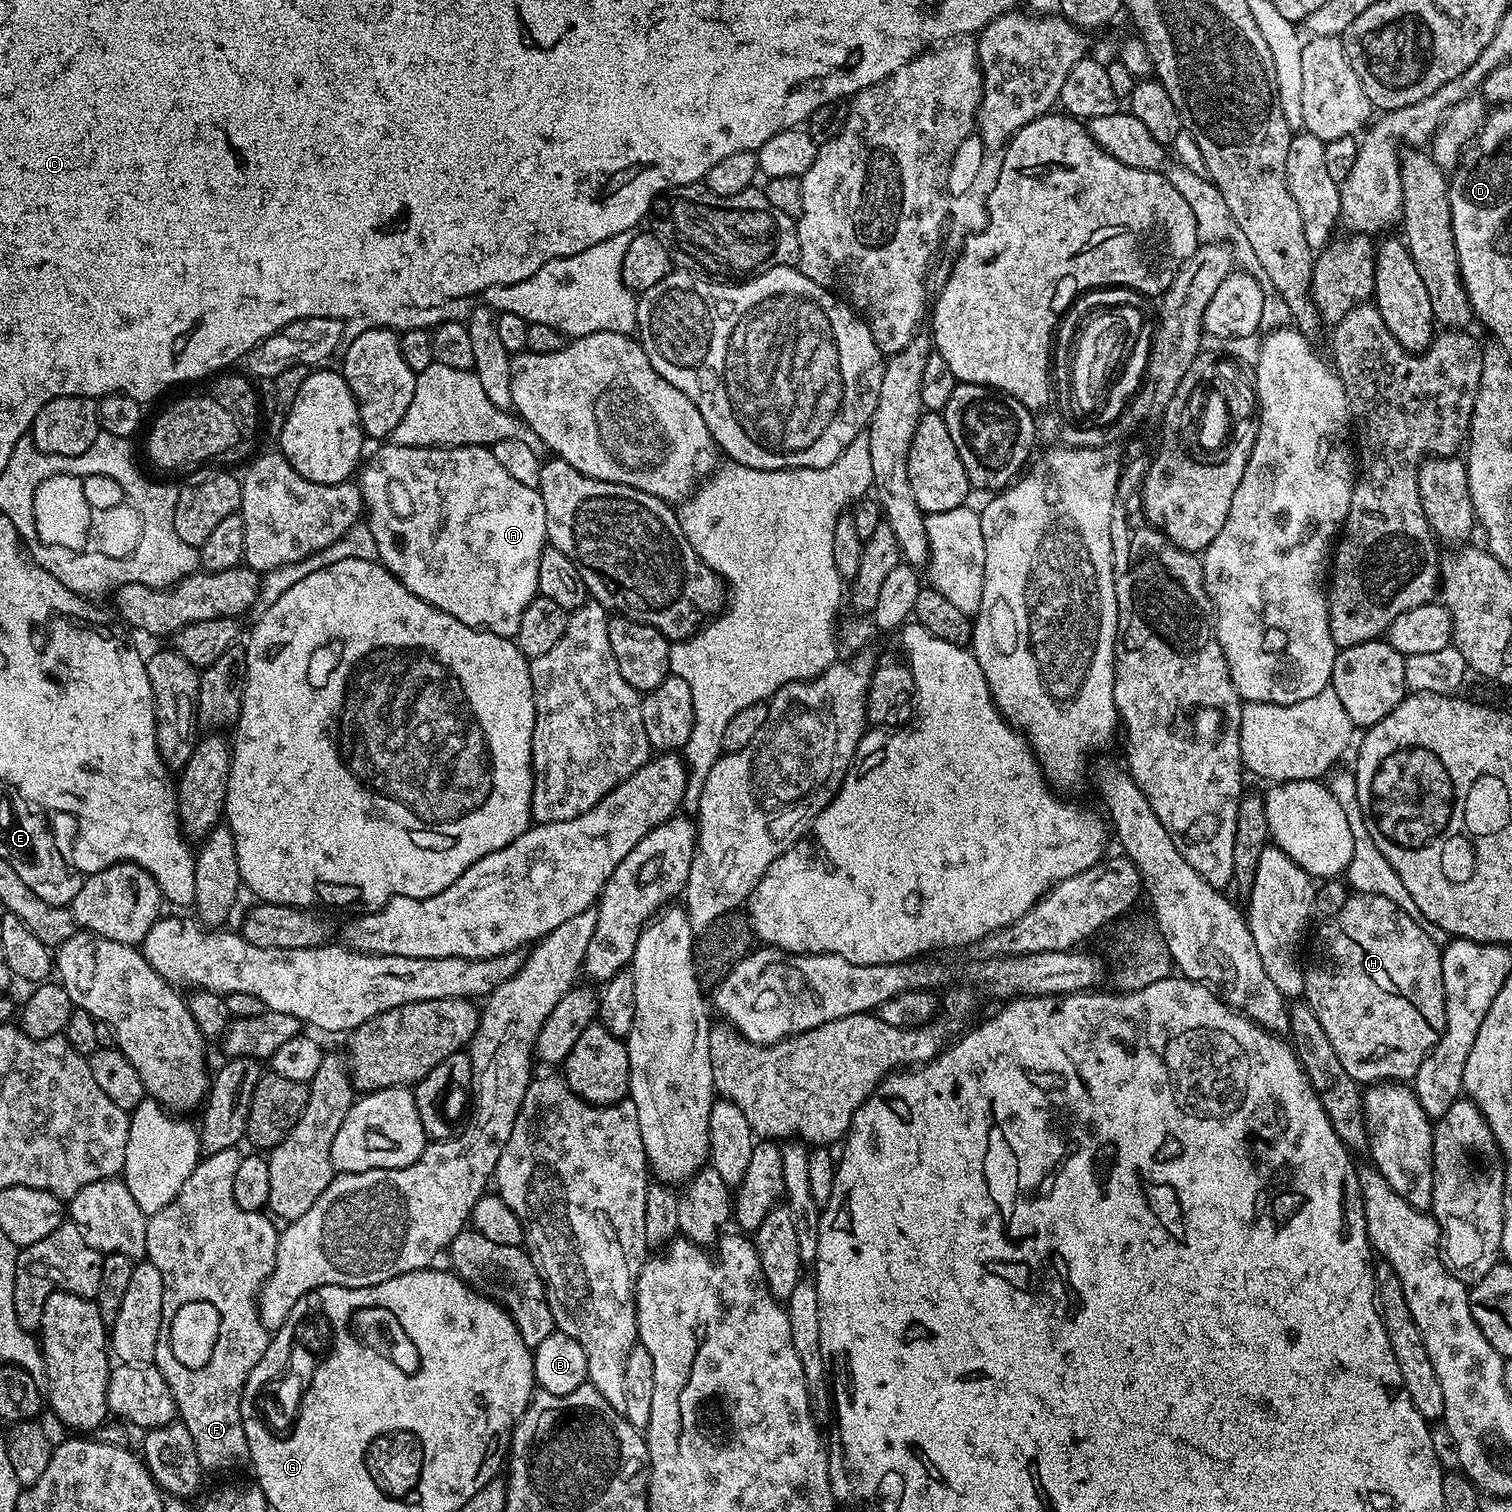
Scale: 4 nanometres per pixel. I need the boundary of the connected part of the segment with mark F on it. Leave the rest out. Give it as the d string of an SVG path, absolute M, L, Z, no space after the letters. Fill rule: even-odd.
M235 1147L204 1156L174 1200L149 1215L146 1226L146 1260L158 1266L158 1274L162 1274L162 1322L158 1330L155 1363L170 1386L177 1415L190 1432L195 1453L205 1471L245 1467L249 1463L249 1447L241 1422L240 1391L244 1389L253 1364L266 1354L270 1339L268 1329L260 1325L258 1297L260 1287L276 1269L276 1247L280 1238L278 1228L275 1228L277 1225L263 1211L242 1210L242 1206L234 1202L234 1173L242 1159L240 1151ZM186 1302L210 1302L220 1315L220 1329L212 1355L199 1366L189 1366L180 1360L178 1354L174 1354L174 1346L170 1346L174 1317Z

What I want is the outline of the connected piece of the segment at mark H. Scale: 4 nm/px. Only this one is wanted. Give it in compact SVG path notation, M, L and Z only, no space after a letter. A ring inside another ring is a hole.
M1362 892L1349 895L1346 906L1338 910L1338 914L1327 917L1324 924L1316 932L1312 940L1312 953L1307 953L1304 969L1304 994L1303 999L1312 1008L1318 1022L1322 1024L1322 1030L1326 1032L1334 1051L1338 1054L1338 1061L1342 1062L1350 1078L1356 1080L1360 1086L1371 1086L1381 1082L1408 1082L1418 1074L1418 1066L1432 1052L1432 1048L1440 1041L1440 1035L1446 1026L1446 998L1442 986L1442 958L1440 957L1441 945L1435 944L1430 938L1427 927L1412 912L1403 912L1390 898Z

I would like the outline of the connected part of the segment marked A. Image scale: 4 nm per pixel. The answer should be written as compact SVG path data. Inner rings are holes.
M385 443L363 465L359 473L358 487L364 499L364 512L366 523L374 539L378 544L379 563L387 568L410 594L422 598L430 606L458 618L471 628L482 628L485 632L493 632L499 636L515 638L518 634L518 626L522 622L522 612L526 606L538 595L538 562L542 558L548 538L546 530L546 506L542 506L542 498L539 491L530 486L522 486L517 482L494 458L491 447L482 444L457 444L455 446L437 446L435 448L415 448L414 446L402 446L401 444Z

